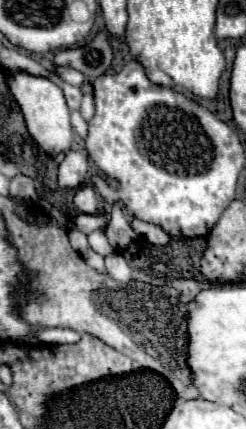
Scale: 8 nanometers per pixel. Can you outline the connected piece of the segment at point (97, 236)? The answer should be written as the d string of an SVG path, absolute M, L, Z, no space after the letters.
M94 230L94 232L90 232L90 234L88 234L88 242L90 242L90 248L96 250L98 254L102 254L102 256L106 256L106 254L112 252L112 246L108 244L108 240L106 240L106 236L104 236L104 230Z

